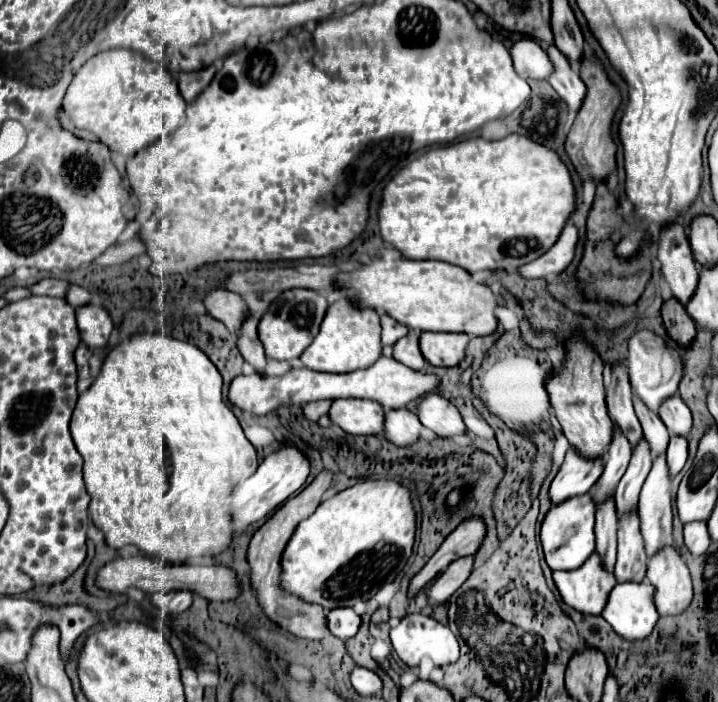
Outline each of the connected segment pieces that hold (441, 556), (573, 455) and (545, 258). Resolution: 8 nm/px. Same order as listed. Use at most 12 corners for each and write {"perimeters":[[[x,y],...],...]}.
{"perimeters":[[[481,516],[463,520],[411,578],[409,598],[485,540]],[[575,448],[551,482],[551,502],[587,494],[603,460],[583,460]],[[569,220],[559,240],[519,268],[525,278],[563,272],[575,258],[579,230]]]}

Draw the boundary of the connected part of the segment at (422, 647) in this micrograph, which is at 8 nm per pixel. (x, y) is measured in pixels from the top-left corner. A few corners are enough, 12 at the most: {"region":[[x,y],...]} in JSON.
{"region":[[407,614],[391,628],[391,642],[407,666],[429,656],[437,666],[459,658],[447,626]]}

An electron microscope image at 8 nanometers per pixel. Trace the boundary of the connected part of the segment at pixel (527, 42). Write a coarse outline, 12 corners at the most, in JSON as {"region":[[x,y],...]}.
{"region":[[535,38],[511,44],[517,74],[545,80],[551,60]]}

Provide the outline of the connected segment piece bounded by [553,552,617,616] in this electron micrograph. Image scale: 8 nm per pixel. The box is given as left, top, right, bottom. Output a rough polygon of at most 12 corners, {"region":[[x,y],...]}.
{"region":[[595,552],[553,580],[571,608],[601,614],[613,572]]}

